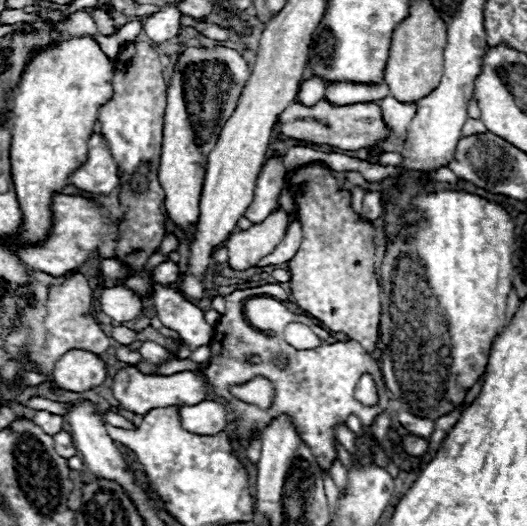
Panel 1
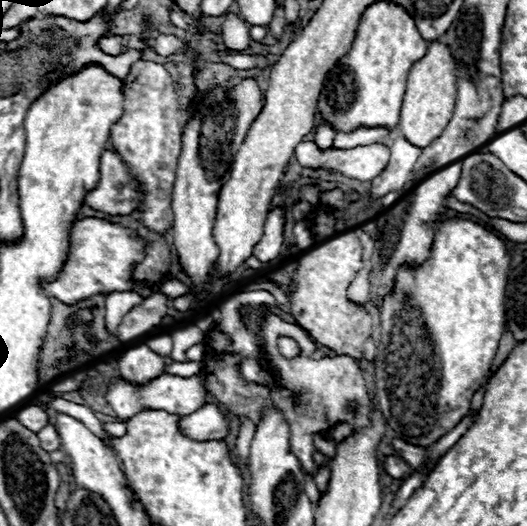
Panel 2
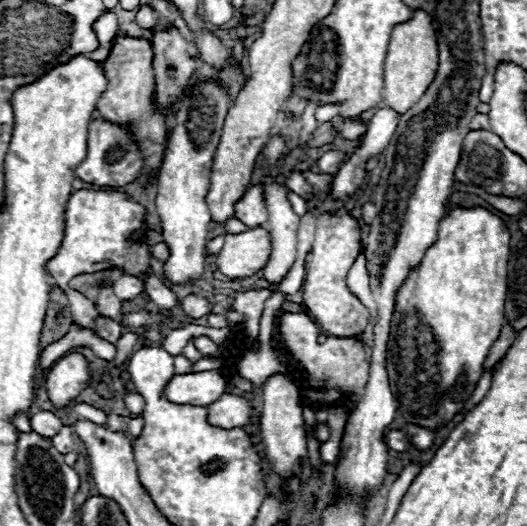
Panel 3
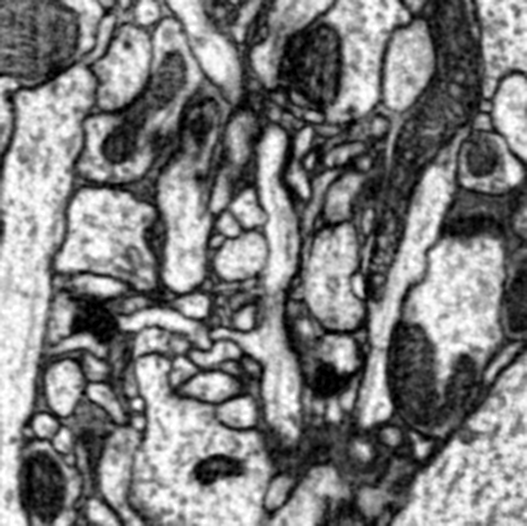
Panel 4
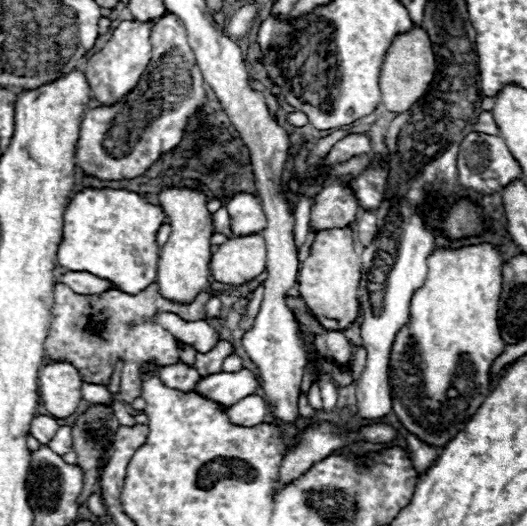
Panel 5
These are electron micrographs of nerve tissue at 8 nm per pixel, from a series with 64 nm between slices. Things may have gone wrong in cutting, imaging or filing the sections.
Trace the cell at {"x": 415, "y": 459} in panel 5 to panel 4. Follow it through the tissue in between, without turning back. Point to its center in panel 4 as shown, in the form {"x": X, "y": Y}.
{"x": 422, "y": 449}

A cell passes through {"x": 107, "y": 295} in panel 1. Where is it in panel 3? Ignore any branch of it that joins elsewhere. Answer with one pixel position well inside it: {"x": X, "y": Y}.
{"x": 126, "y": 288}

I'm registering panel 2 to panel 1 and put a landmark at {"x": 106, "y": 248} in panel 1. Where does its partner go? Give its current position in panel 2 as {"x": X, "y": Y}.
{"x": 115, "y": 276}

